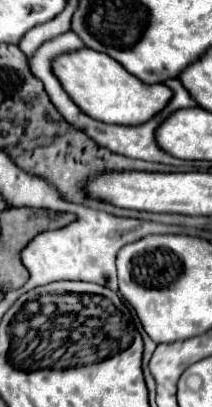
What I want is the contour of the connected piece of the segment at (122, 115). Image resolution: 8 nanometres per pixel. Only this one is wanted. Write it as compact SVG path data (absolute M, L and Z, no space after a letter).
M92 49L66 53L66 57L54 61L54 73L58 75L62 87L68 91L72 101L86 115L112 125L142 125L158 115L174 95L172 89L164 83L142 83L138 77L128 73L116 59Z

